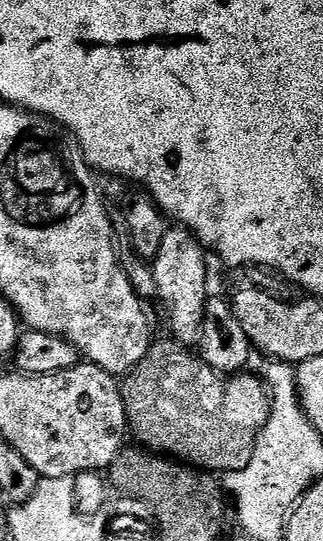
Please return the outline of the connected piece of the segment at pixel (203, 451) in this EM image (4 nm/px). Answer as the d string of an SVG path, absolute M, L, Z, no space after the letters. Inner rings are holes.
M167 339L153 344L140 364L132 370L123 386L124 405L128 408L128 424L131 432L145 450L167 455L213 474L231 475L250 463L256 447L256 436L264 430L264 424L272 413L273 398L264 390L256 377L220 373L205 361L199 352Z

